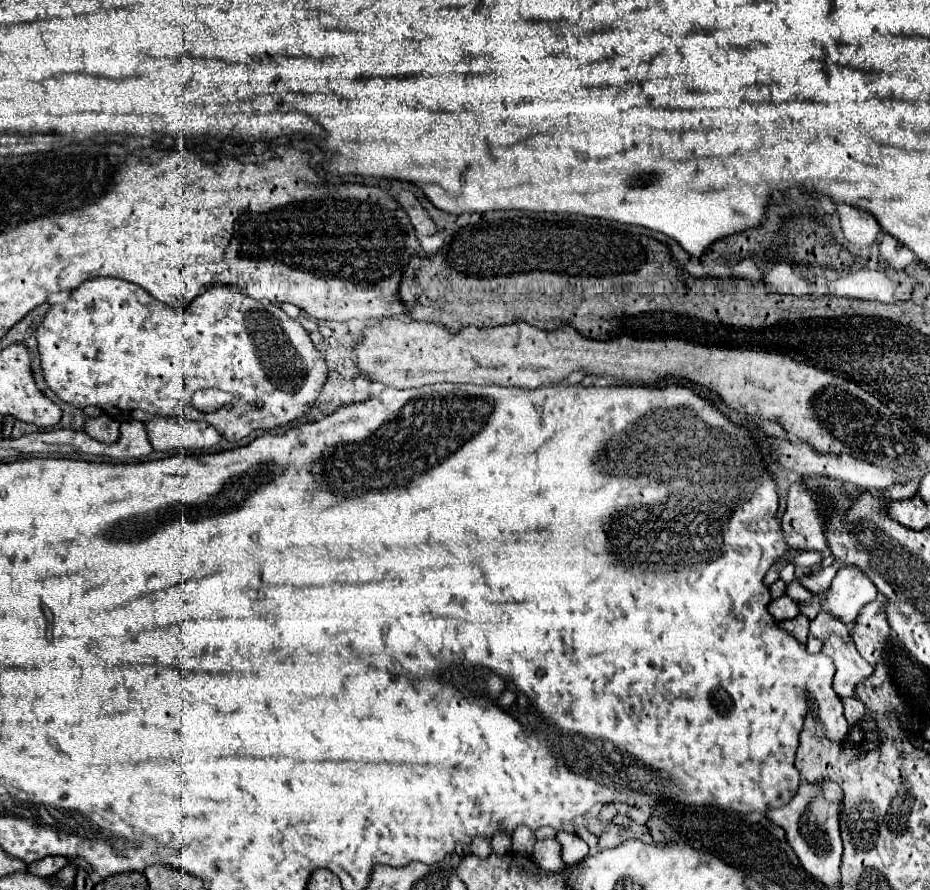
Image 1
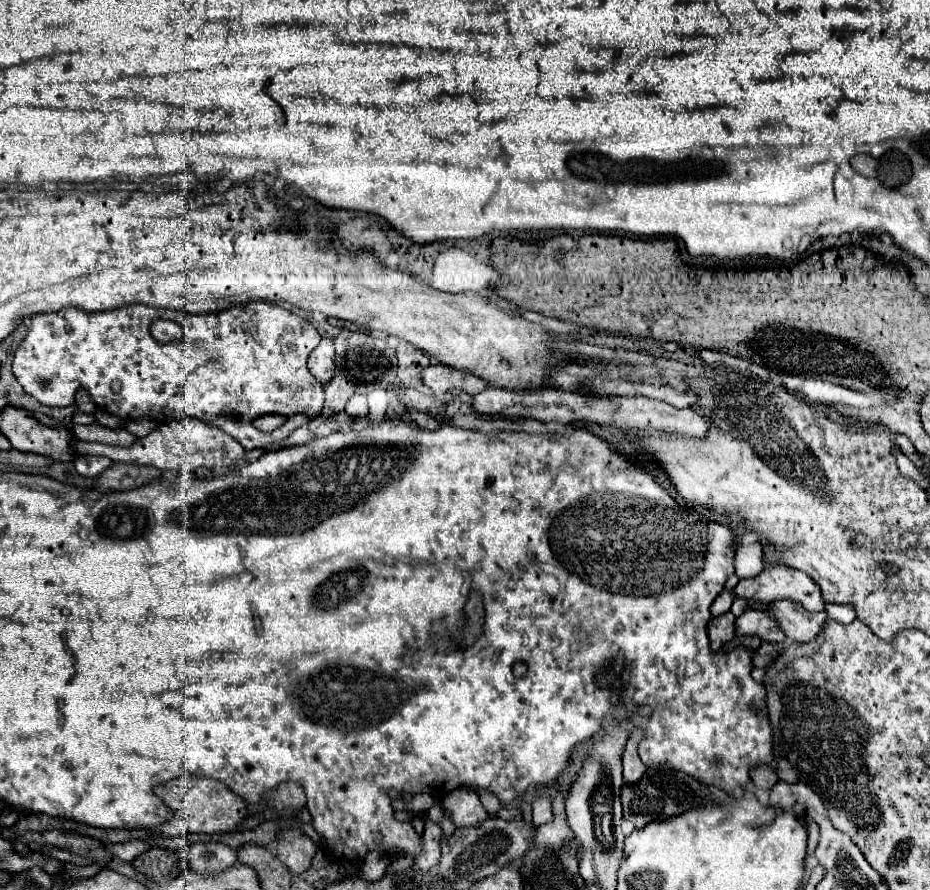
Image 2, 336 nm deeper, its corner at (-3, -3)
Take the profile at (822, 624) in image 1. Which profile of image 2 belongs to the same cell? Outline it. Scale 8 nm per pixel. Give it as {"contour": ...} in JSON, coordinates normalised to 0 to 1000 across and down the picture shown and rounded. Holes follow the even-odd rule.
{"contour":[[[838,673],[825,680],[825,687],[833,693],[842,711],[846,713],[848,720],[857,722],[868,722],[881,713],[885,707],[885,700],[889,696],[889,689],[870,689],[863,684],[863,680],[848,675],[848,673]]]}

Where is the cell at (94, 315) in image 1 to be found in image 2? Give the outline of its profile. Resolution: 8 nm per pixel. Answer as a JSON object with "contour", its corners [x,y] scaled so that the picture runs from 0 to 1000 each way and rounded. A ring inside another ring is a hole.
{"contour":[[[268,338],[263,343],[251,343],[246,347],[220,354],[165,347],[158,343],[134,343],[117,352],[94,352],[83,345],[70,345],[61,352],[44,352],[33,356],[31,374],[20,385],[14,401],[14,419],[25,437],[46,455],[81,455],[83,437],[91,437],[106,460],[113,460],[124,469],[162,469],[167,473],[210,469],[223,478],[235,480],[257,496],[263,507],[270,507],[296,496],[304,496],[315,482],[328,478],[332,471],[345,464],[349,437],[330,415],[330,401],[343,388],[343,383],[343,372],[328,356],[287,338]],[[169,358],[190,361],[199,372],[199,379],[195,383],[169,385],[160,374],[162,363]],[[246,460],[253,460],[261,473],[253,475],[244,471],[240,462]],[[287,464],[304,466],[306,475],[291,487],[274,482],[272,471]]]}

